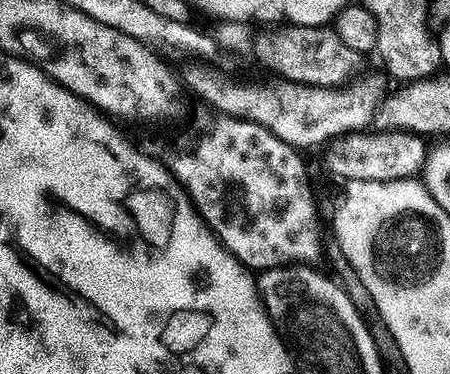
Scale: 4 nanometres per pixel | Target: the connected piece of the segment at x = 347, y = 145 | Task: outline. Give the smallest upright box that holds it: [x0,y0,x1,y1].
[325,129,428,181]

